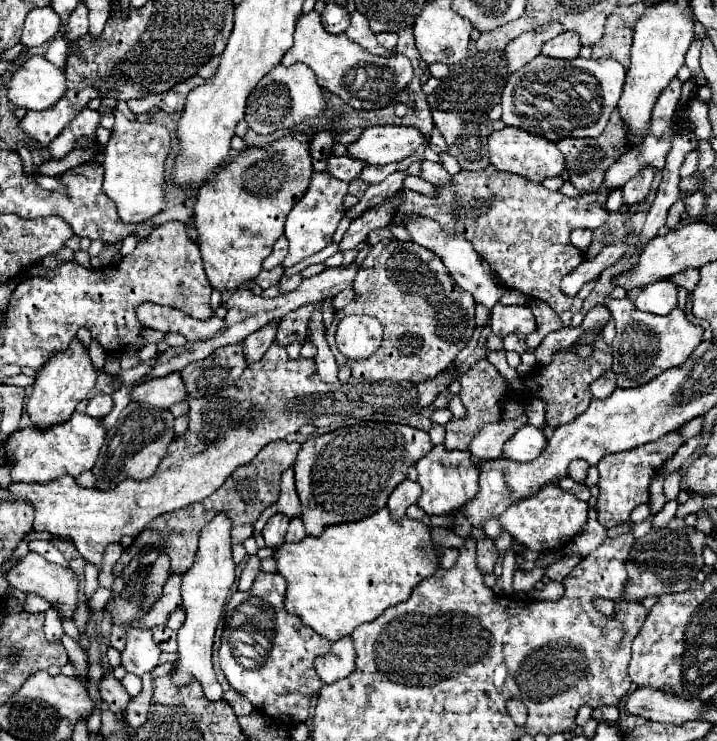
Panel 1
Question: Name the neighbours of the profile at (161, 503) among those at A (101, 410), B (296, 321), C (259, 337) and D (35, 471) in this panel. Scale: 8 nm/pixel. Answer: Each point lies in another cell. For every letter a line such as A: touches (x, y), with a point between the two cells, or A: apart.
A: apart
B: touches (279, 345)
C: touches (263, 355)
D: touches (45, 481)

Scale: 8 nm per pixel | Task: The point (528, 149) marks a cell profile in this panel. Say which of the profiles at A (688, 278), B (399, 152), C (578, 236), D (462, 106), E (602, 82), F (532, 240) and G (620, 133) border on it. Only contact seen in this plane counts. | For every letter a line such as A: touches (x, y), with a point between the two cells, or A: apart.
A: apart
B: apart
C: apart
D: touches (488, 146)
E: touches (531, 133)
F: touches (513, 173)
G: touches (561, 155)

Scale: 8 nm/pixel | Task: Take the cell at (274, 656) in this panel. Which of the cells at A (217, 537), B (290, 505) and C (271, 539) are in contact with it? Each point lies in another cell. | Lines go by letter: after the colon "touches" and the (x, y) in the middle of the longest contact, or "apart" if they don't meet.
A: touches (224, 606)
B: apart
C: apart

